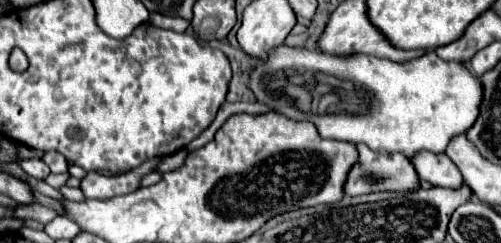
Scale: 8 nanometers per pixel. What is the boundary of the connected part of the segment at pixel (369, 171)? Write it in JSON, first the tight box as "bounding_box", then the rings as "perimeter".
{"bounding_box":[344,144,418,196],"perimeter":[[[356,144],[358,148],[358,162],[356,166],[350,168],[348,180],[344,182],[344,194],[346,196],[360,196],[360,194],[370,194],[370,192],[414,192],[418,188],[418,174],[410,160],[400,154],[380,154],[372,152],[364,144]]]}

